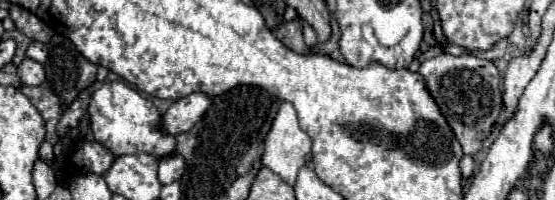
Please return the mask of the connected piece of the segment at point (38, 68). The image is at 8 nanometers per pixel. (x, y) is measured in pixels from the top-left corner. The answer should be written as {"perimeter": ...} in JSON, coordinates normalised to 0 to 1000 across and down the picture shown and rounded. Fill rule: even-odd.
{"perimeter":[[[45,285],[38,315],[34,315],[34,345],[31,345],[34,385],[38,385],[38,415],[41,425],[52,425],[52,435],[63,435],[63,425],[74,425],[77,395],[81,395],[81,355],[77,355],[77,325]]]}

